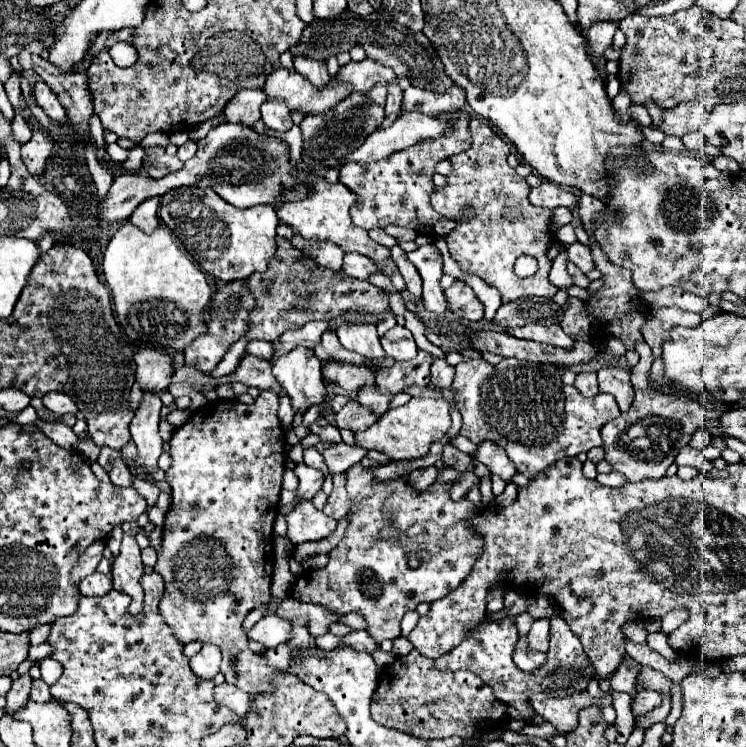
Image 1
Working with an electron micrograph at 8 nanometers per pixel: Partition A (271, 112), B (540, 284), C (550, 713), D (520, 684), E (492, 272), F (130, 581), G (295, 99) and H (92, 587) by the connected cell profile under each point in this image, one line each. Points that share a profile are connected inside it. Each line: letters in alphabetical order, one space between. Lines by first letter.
A
B E
C
D
F
G
H

